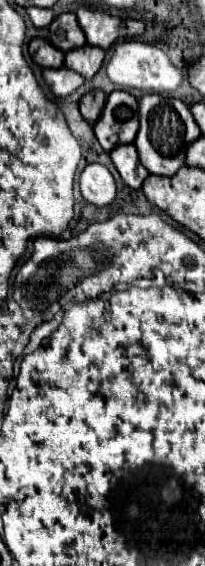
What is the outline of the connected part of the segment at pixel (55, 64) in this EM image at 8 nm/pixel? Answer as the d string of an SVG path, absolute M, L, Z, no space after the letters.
M33 39L29 43L29 55L41 69L59 69L63 67L63 59L65 59L63 51L55 49L45 39Z

